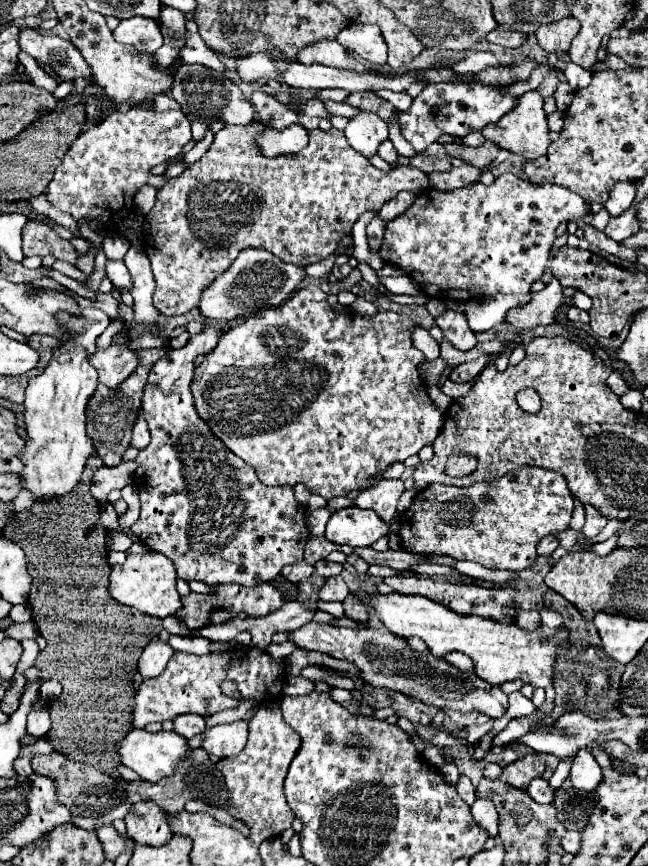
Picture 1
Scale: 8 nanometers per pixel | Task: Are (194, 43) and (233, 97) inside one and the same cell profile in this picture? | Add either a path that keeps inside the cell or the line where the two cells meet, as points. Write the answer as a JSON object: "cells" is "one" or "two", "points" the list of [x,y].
{"cells":"two","points":[[183,63],[202,64],[203,66],[206,66],[207,68],[214,70],[215,72],[220,72],[221,74],[224,74]]}

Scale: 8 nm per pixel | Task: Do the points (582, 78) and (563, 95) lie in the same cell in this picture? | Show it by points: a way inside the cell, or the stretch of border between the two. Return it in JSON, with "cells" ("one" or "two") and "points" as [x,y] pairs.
{"cells":"two","points":[[562,78],[565,81],[567,81],[569,83],[569,86],[571,86],[571,88],[573,88],[573,90],[575,91]]}

